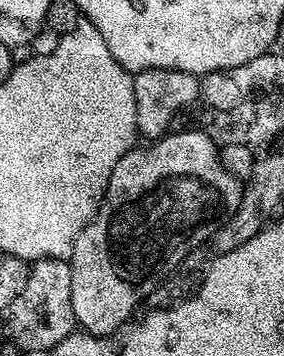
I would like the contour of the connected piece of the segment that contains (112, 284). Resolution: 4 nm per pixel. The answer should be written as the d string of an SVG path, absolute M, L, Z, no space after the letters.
M203 129L196 130L180 130L169 132L162 138L155 139L151 144L137 145L130 152L126 152L126 156L122 156L122 160L118 160L118 164L114 164L114 172L110 176L110 184L104 189L104 199L100 201L98 212L92 218L91 222L86 224L86 228L82 228L82 232L78 236L78 240L72 249L72 257L70 265L72 267L72 283L70 284L70 300L74 308L74 316L76 317L76 326L81 331L88 331L89 334L95 335L115 335L120 325L131 316L136 310L136 305L140 301L147 299L152 291L160 285L161 276L167 275L176 269L178 264L182 264L182 260L186 260L186 256L190 256L190 252L194 252L194 248L198 248L198 244L206 241L219 226L222 226L226 220L230 220L230 216L234 216L234 212L238 212L240 201L244 195L244 187L241 179L238 179L224 166L221 158L221 147Z

